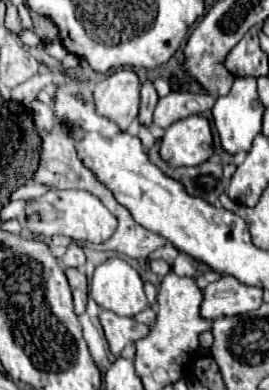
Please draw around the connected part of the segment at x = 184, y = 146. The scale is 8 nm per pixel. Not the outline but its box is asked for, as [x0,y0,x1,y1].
[161,115,213,165]

